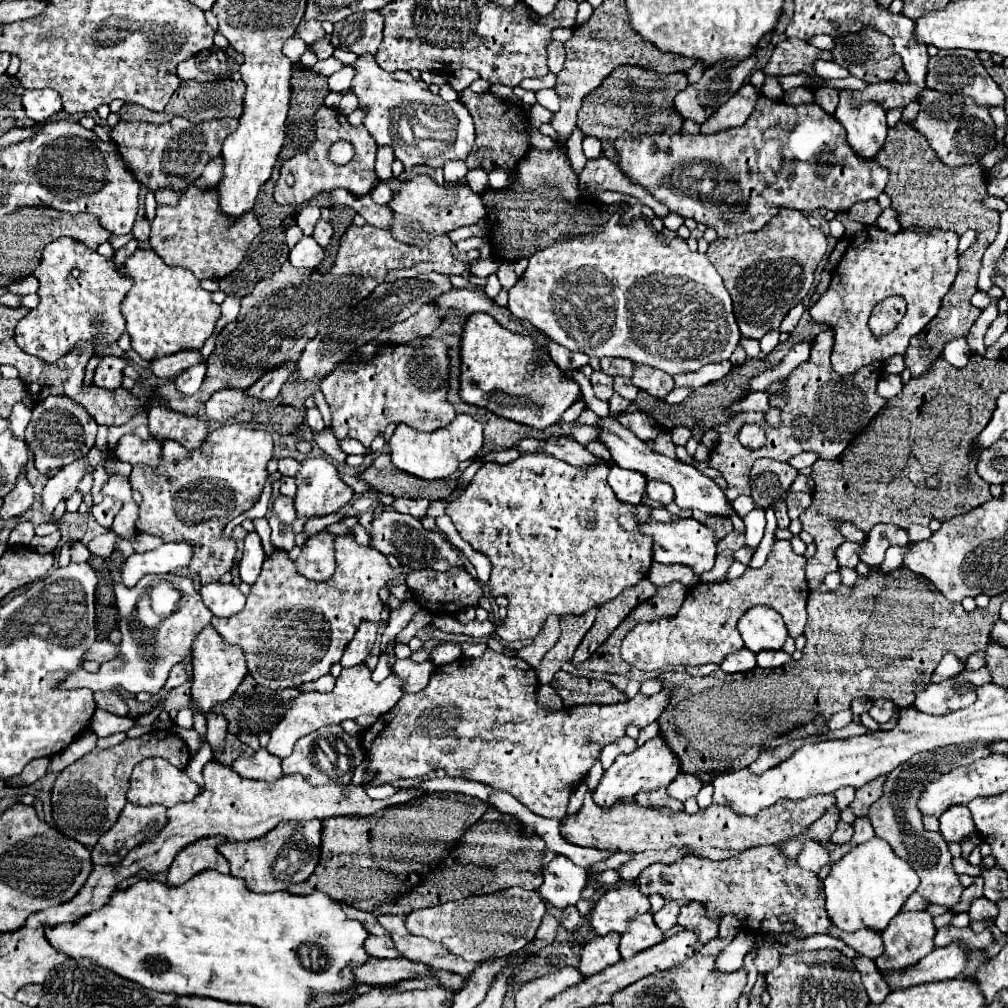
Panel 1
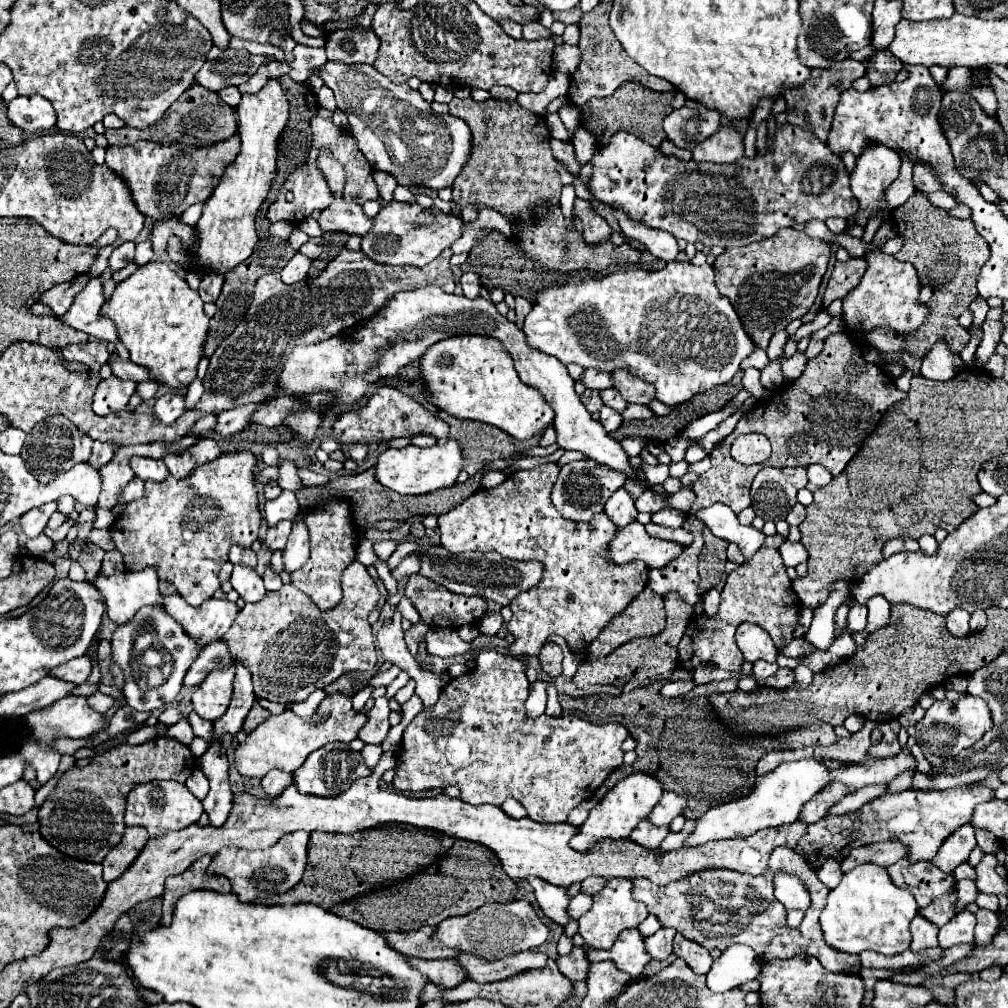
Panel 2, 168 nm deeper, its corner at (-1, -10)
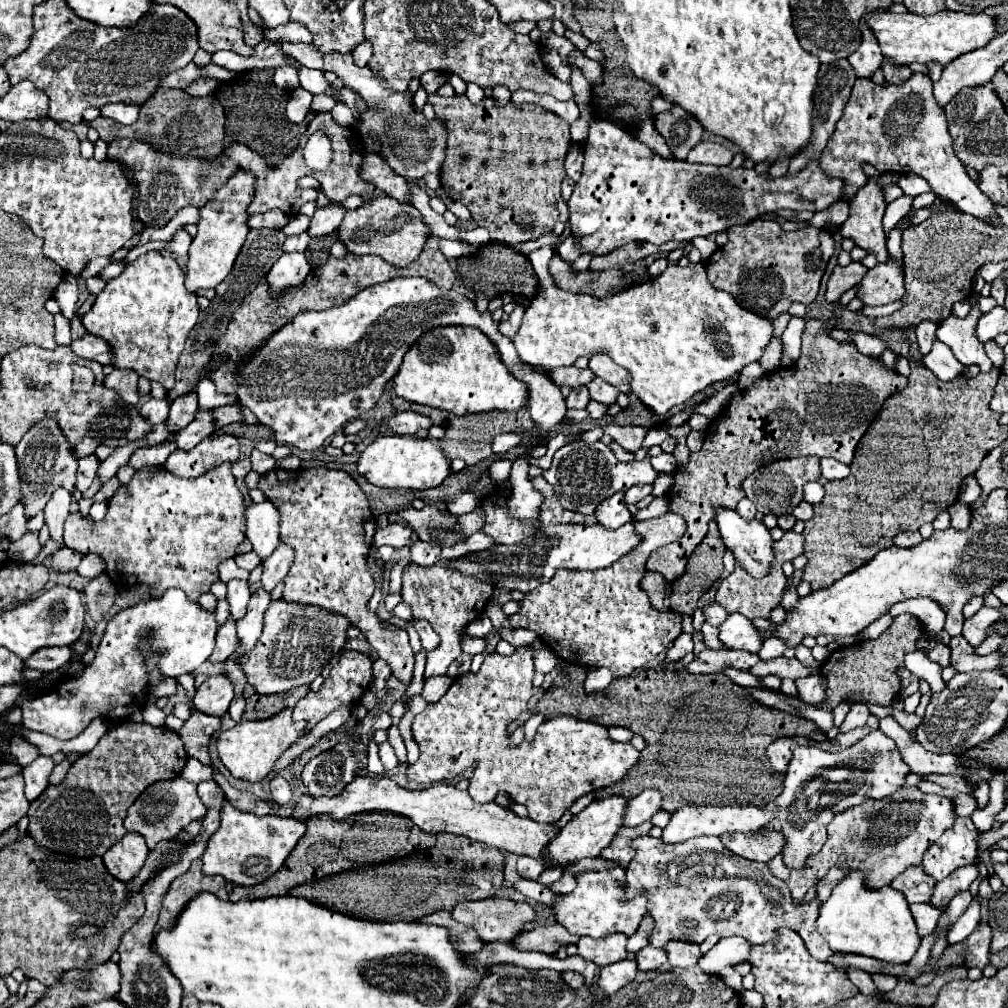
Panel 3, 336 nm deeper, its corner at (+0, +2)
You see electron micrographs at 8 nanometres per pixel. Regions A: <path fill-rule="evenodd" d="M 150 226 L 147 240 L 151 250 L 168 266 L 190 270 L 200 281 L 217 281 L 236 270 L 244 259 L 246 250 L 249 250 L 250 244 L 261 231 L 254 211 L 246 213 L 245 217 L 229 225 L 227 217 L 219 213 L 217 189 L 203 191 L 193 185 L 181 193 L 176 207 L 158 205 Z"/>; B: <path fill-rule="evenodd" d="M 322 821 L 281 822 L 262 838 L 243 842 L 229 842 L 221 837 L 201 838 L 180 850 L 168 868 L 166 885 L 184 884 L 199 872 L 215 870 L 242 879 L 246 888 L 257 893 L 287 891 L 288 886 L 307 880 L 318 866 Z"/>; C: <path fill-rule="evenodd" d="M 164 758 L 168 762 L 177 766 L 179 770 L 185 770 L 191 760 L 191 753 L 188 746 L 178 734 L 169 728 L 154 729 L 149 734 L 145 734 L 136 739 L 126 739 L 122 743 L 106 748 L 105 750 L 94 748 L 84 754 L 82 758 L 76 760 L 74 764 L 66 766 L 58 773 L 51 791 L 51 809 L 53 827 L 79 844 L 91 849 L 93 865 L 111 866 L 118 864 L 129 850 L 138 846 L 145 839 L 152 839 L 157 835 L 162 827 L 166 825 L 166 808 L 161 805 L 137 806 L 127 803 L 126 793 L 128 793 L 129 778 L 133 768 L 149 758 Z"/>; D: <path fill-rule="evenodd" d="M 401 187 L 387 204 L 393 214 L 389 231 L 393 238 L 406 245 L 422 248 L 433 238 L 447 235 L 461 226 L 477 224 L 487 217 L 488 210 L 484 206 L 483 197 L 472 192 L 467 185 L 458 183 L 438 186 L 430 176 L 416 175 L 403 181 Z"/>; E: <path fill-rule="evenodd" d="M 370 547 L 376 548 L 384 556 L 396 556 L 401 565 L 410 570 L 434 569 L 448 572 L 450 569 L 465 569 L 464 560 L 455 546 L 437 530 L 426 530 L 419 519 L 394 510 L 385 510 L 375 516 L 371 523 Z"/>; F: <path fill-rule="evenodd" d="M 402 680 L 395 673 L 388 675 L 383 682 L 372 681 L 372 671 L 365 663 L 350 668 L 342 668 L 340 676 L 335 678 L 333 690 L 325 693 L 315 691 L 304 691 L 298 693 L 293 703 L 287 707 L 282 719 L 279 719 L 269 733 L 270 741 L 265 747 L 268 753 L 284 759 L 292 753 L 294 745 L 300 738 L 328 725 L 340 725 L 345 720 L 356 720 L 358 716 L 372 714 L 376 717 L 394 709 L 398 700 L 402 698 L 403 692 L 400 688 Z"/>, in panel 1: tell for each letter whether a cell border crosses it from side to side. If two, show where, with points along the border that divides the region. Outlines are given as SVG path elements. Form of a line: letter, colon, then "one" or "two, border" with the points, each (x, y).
A: one
B: two, border (222, 840), (216, 846), (216, 849), (227, 862), (229, 874)
C: two, border (127, 803), (121, 810), (117, 820), (97, 840), (92, 848)
D: one
E: one
F: one

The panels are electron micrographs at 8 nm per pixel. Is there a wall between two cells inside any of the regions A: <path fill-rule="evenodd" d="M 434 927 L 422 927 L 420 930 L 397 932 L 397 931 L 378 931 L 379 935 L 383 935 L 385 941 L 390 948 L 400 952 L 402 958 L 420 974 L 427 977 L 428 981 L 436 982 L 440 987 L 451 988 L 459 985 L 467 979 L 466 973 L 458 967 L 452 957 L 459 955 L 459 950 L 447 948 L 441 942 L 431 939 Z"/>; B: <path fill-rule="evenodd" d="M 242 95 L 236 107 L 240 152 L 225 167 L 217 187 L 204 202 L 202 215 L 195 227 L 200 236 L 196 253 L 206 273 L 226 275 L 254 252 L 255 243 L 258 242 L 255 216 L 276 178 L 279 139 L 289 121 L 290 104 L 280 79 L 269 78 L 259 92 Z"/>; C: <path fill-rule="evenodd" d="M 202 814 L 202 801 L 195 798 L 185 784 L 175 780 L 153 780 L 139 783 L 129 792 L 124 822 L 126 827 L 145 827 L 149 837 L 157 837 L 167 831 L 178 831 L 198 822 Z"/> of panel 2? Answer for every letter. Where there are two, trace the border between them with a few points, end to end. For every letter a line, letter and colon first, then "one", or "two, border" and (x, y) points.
A: two, border (401, 954), (417, 955), (424, 958), (451, 959)
B: one
C: one

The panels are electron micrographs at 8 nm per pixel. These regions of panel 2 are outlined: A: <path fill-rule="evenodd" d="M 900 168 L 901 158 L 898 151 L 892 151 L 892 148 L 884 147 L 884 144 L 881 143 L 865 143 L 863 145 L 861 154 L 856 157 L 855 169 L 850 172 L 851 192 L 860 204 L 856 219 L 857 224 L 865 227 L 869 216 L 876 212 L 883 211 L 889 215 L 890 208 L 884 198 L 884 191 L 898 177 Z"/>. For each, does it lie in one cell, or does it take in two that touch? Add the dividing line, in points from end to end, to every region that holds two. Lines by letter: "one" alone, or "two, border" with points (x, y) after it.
A: one

